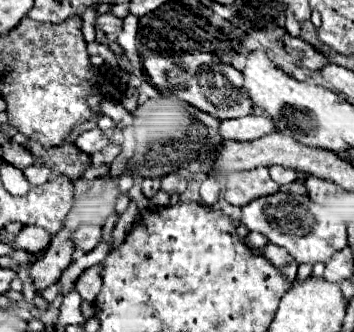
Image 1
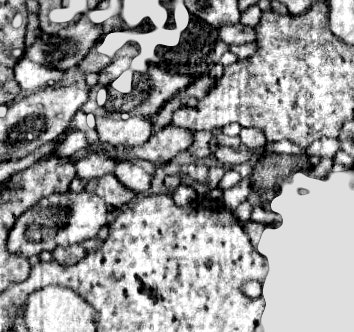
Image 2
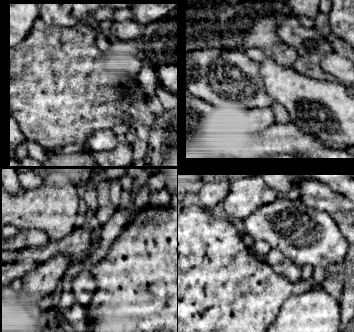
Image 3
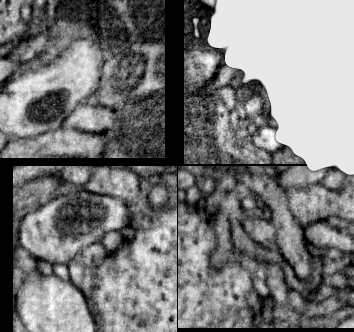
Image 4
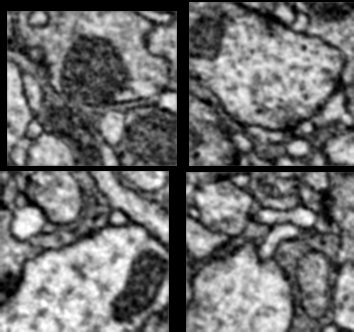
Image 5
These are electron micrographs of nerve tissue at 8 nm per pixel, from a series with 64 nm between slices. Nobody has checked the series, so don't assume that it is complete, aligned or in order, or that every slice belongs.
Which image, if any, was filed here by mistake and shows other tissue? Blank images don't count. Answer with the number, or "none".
5

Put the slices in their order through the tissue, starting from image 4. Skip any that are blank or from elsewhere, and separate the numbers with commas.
4, 1, 3, 2

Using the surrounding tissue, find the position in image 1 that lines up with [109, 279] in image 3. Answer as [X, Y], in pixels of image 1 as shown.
[107, 277]

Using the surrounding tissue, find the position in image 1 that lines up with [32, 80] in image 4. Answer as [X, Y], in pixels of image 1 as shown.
[309, 89]

